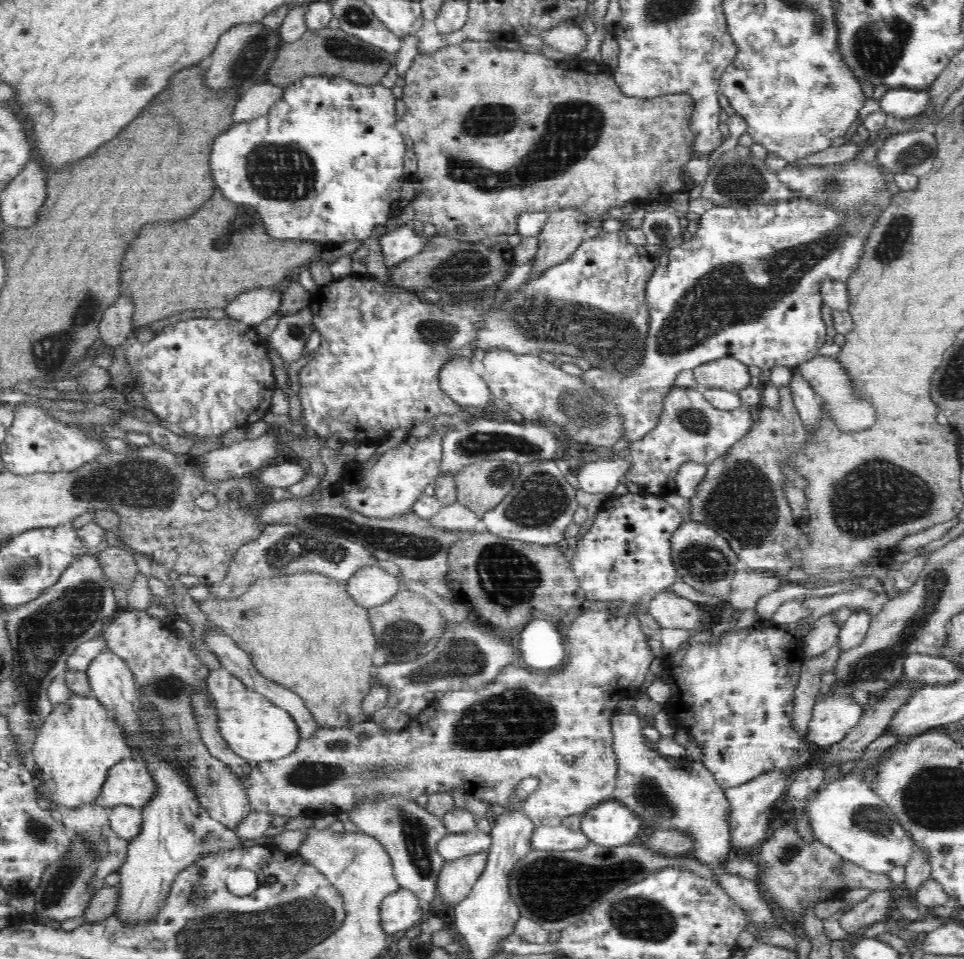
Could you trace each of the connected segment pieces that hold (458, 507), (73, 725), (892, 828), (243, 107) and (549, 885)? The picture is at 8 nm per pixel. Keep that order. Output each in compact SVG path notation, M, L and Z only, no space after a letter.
M457 501L443 506L428 519L428 523L446 531L456 532L475 532L481 526L478 515Z
M73 694L64 702L53 705L52 712L38 730L30 754L41 777L37 795L43 794L47 800L44 810L54 813L54 804L61 808L82 808L94 803L101 794L110 768L121 760L130 759L131 746L126 744L119 725L93 694Z
M890 731L880 735L866 747L850 774L822 786L819 794L808 797L803 806L814 837L820 843L832 848L843 860L878 874L888 874L896 866L906 867L915 852L915 843L906 829L899 824L884 800L864 781L866 769L877 765L876 758L903 739Z
M260 82L242 95L236 102L231 113L231 119L235 124L254 120L264 116L272 108L272 105L282 99L284 90L279 86L268 82Z
M587 844L582 850L560 852L533 850L517 860L509 872L509 889L513 901L519 906L521 917L532 920L548 932L561 932L589 914L601 903L620 894L624 888L642 882L648 874L662 868L679 868L700 878L718 883L714 871L690 855L663 856L644 845L626 844L618 847L601 847Z

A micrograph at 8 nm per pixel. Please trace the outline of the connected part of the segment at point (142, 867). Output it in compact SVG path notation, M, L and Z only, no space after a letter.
M148 753L138 761L149 769L158 792L140 809L143 819L140 834L128 841L126 862L117 870L121 879L115 914L121 922L132 927L156 921L178 872L191 867L198 858L237 850L245 845L231 828L210 817L200 805L195 789L187 782L187 776L183 776L182 769L176 769L178 765L174 761Z

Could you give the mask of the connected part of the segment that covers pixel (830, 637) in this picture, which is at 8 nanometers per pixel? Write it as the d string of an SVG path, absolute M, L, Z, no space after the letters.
M835 611L828 612L814 622L814 628L804 636L801 646L805 658L816 658L839 642L841 627L835 622Z

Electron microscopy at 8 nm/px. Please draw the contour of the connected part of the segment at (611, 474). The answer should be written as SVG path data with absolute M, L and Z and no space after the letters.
M618 455L610 460L588 458L584 465L573 467L573 471L580 490L590 494L607 493L612 496L618 483L624 479L628 467L629 462Z

